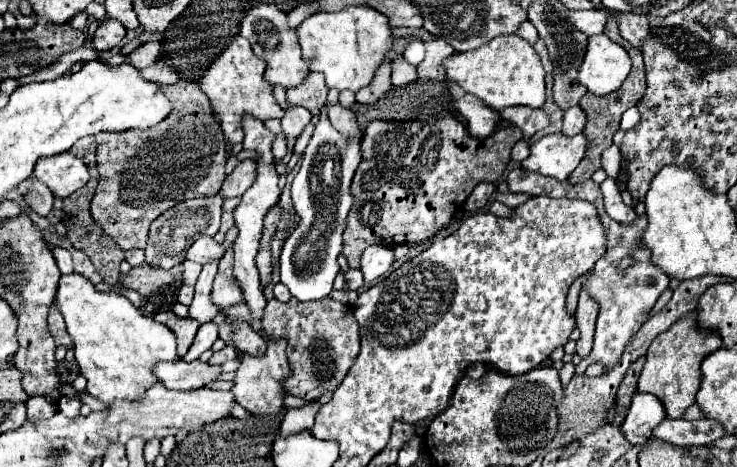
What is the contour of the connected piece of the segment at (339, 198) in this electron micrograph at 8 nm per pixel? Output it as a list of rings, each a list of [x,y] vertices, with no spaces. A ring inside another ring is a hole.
[[[322,117],[304,151],[302,167],[292,181],[292,201],[300,215],[300,223],[290,233],[288,241],[284,241],[280,255],[280,281],[300,301],[322,299],[332,291],[334,277],[340,271],[338,255],[344,247],[342,233],[346,229],[348,211],[354,203],[350,183],[360,159],[360,141],[344,141],[344,135],[336,133],[332,123]]]

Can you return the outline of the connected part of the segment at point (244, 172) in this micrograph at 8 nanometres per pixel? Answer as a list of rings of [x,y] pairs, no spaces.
[[[244,159],[236,165],[234,173],[226,177],[226,183],[222,185],[222,191],[226,199],[230,197],[242,197],[246,189],[256,181],[256,161],[254,159]]]

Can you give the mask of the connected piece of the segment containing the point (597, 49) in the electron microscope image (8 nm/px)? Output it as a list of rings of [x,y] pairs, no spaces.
[[[592,35],[578,83],[594,95],[616,91],[630,73],[630,57],[626,49],[608,39],[608,35]]]

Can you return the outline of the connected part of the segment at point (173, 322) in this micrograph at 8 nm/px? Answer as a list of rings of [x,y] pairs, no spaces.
[[[172,311],[156,313],[154,319],[160,321],[160,323],[164,323],[178,337],[178,353],[180,353],[180,357],[184,357],[186,351],[190,349],[192,341],[194,341],[194,335],[196,335],[200,323],[198,321],[192,321],[192,319],[180,319]]]

